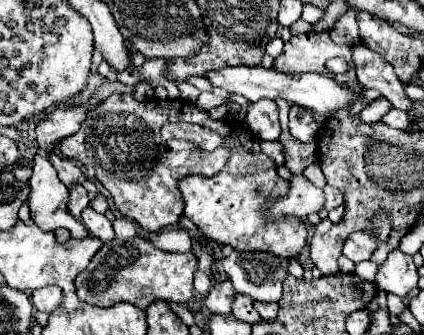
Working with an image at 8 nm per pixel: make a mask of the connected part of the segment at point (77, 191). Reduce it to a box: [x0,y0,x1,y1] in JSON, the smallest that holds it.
[68,183,90,219]

